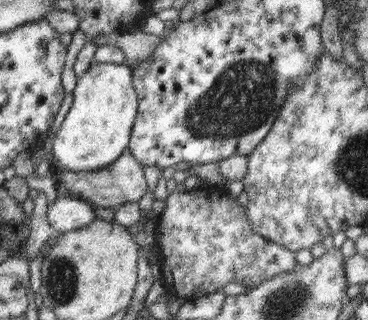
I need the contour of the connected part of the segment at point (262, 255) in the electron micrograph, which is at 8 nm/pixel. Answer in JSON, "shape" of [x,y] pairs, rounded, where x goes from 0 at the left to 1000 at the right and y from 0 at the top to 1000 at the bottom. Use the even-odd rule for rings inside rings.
{"shape":[[[568,578],[543,581],[527,600],[470,600],[451,622],[451,650],[424,697],[418,753],[427,766],[438,872],[451,916],[462,925],[481,922],[495,941],[603,909],[620,884],[701,897],[723,872],[793,847],[807,825],[802,791],[685,722],[668,681],[668,647],[625,619],[609,584]]]}

